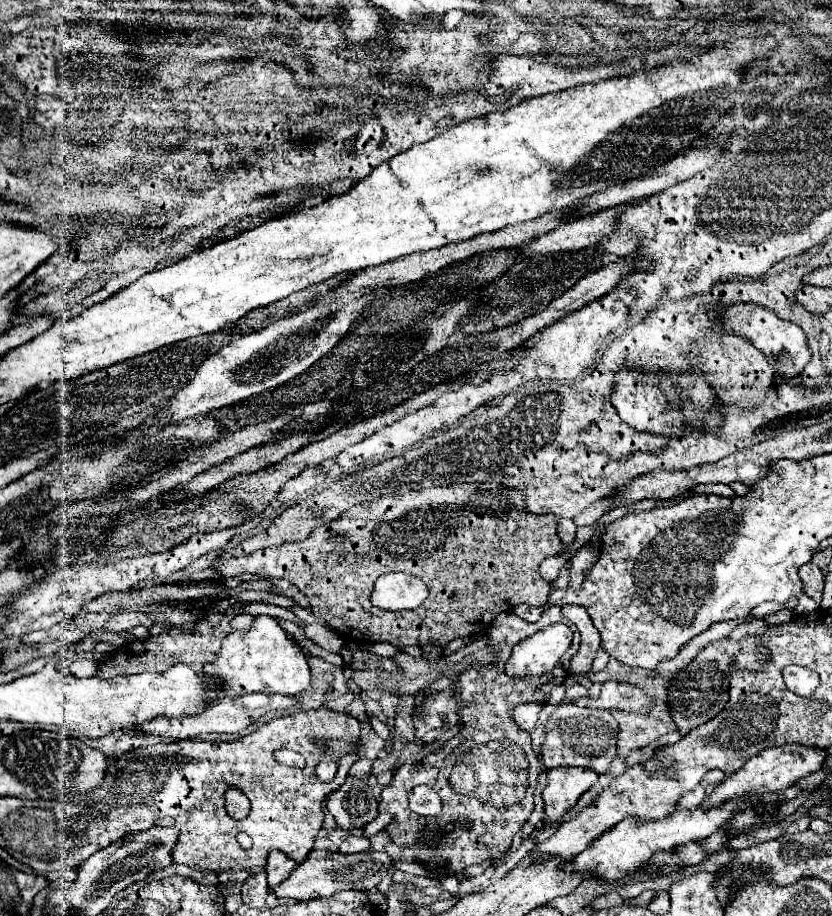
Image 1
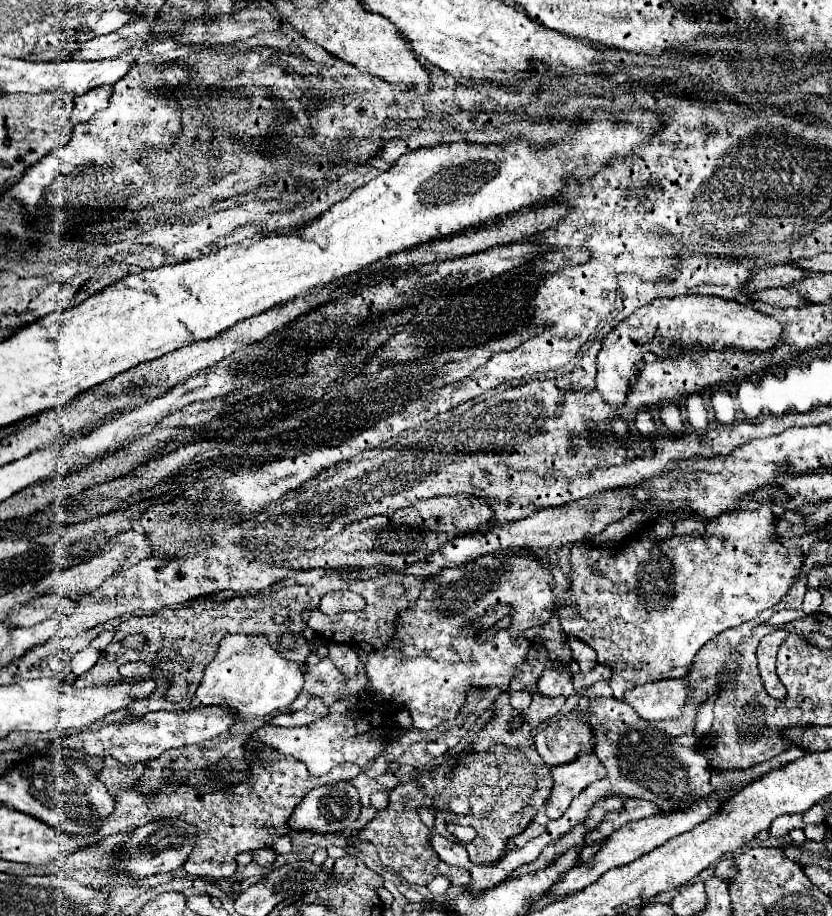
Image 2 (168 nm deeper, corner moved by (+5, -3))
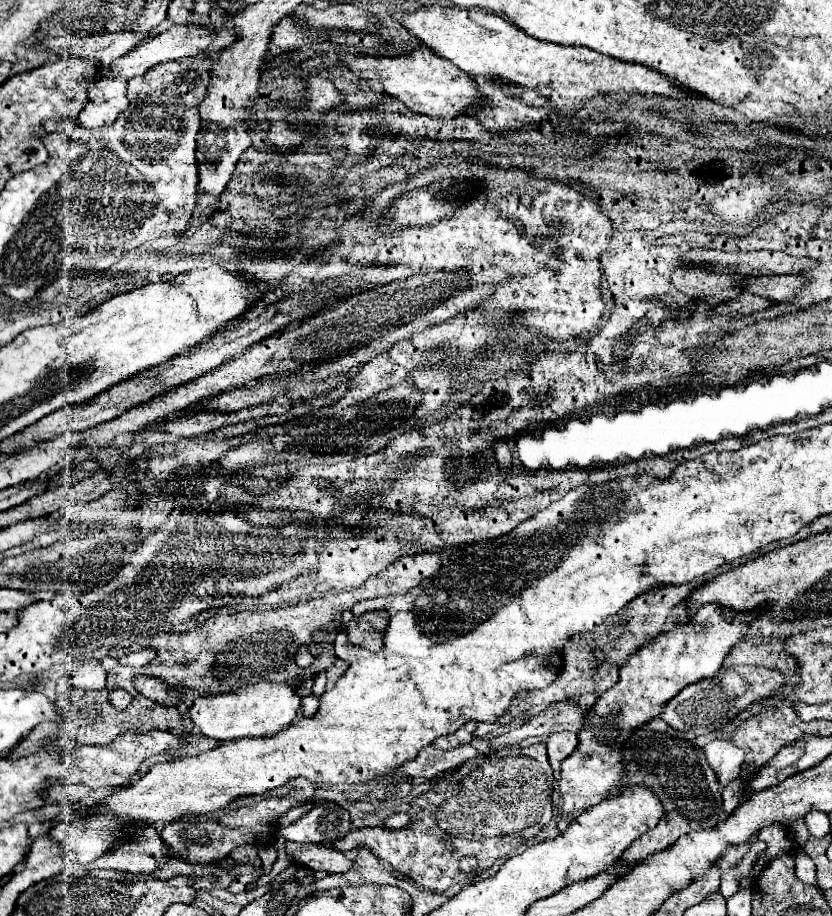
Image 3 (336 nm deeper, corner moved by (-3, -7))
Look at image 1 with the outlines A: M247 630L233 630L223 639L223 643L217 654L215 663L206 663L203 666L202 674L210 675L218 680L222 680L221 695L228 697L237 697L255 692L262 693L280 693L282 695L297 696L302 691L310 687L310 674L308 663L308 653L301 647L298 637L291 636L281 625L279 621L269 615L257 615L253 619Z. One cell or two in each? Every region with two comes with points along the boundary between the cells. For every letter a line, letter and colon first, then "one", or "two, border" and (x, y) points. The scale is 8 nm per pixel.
A: one

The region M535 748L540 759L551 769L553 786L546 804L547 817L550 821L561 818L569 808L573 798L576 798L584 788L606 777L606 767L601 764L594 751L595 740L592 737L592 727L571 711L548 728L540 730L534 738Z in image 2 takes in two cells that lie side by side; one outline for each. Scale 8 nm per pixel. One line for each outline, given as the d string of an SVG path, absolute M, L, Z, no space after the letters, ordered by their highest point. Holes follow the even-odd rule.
M571 711L540 730L534 743L540 759L552 769L560 764L572 763L579 752L593 753L595 740L591 725Z
M586 751L579 752L572 763L552 767L553 786L545 809L550 821L561 818L573 798L592 782L605 778L606 774L606 767L596 753Z

